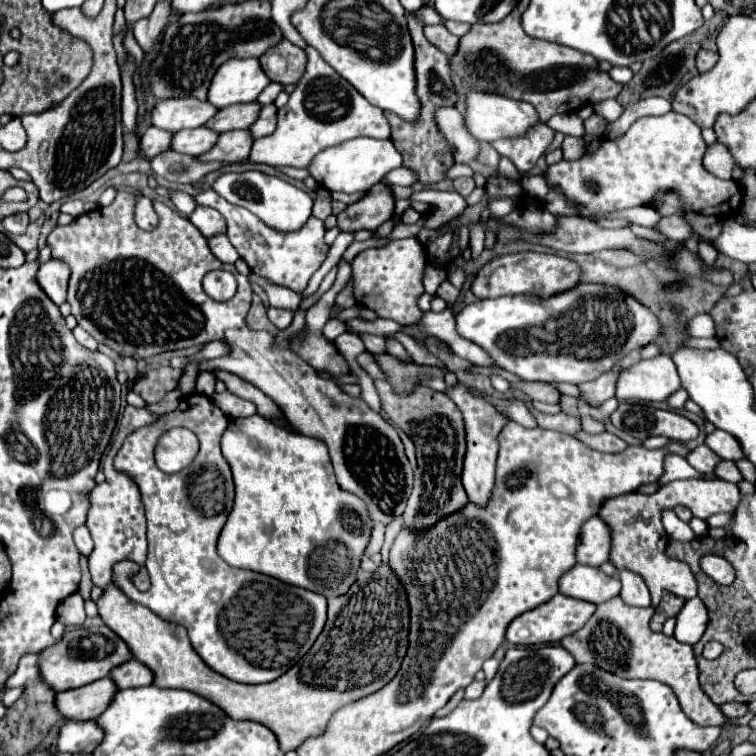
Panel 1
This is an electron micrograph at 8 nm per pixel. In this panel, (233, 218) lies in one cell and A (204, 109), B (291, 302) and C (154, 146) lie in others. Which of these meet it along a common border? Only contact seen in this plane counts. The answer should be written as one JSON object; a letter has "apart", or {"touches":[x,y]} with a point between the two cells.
{"A":"apart","B":{"touches":[275,284]},"C":"apart"}

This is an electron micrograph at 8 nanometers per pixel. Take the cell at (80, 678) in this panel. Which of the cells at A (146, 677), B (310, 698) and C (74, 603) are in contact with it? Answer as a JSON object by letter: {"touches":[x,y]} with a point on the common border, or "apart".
{"A":{"touches":[119,665]},"B":{"touches":[120,637]},"C":{"touches":[75,627]}}

